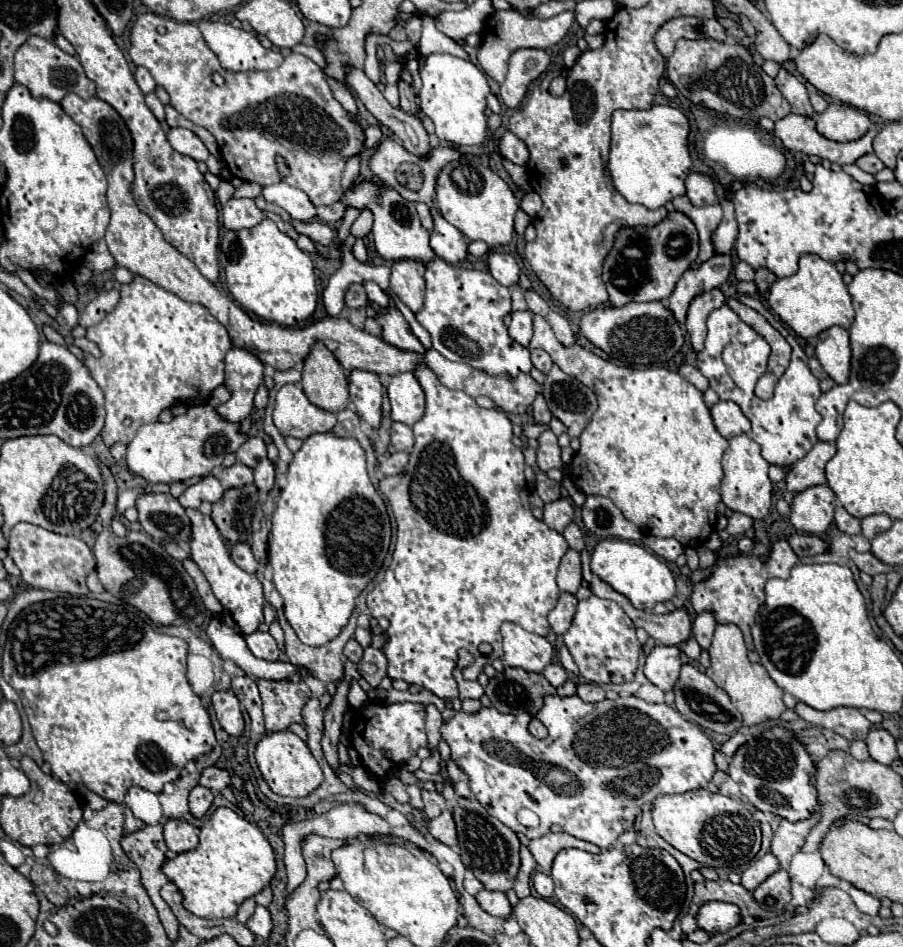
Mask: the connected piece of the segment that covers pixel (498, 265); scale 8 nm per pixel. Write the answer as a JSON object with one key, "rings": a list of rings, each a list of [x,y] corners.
{"rings":[[[490,252],[488,254],[488,270],[502,286],[514,286],[518,282],[518,264],[510,254]]]}

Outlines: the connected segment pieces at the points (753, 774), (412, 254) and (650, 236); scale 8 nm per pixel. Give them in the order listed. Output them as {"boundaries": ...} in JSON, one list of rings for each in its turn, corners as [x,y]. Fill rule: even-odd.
{"boundaries":[[[[776,726],[770,736],[760,736],[748,740],[736,750],[730,762],[730,778],[738,782],[740,792],[762,812],[772,812],[790,822],[808,818],[820,804],[816,800],[814,786],[814,762],[804,750],[802,742],[794,738],[792,732]]],[[[360,178],[356,184],[352,184],[340,198],[340,202],[334,202],[332,206],[318,206],[318,218],[322,222],[340,222],[346,214],[348,208],[356,208],[356,210],[370,210],[374,214],[374,228],[372,228],[372,236],[374,236],[374,246],[378,250],[378,254],[390,262],[396,260],[422,260],[424,264],[430,262],[434,258],[434,252],[428,244],[430,234],[422,228],[418,212],[416,212],[416,204],[408,202],[406,198],[400,198],[400,194],[396,194],[396,190],[392,190],[388,184],[378,186],[374,180],[370,178]]],[[[670,210],[664,222],[644,228],[644,226],[622,226],[614,238],[614,246],[604,258],[604,284],[610,294],[612,306],[624,306],[626,302],[650,302],[650,300],[666,300],[678,278],[684,274],[686,268],[690,268],[692,262],[698,258],[698,230],[694,222],[682,214],[680,210]]]]}

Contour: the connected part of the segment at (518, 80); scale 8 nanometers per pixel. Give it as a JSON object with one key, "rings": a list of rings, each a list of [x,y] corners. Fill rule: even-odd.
{"rings":[[[520,48],[510,56],[510,68],[506,80],[500,84],[502,102],[508,108],[518,108],[528,84],[536,80],[550,64],[550,56],[544,50],[536,48]]]}

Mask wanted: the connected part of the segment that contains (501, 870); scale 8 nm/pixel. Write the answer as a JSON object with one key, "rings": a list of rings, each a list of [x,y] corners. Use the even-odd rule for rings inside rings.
{"rings":[[[458,798],[456,808],[452,810],[456,830],[458,830],[458,846],[464,850],[460,852],[460,858],[464,866],[468,866],[474,876],[484,884],[486,890],[500,890],[506,892],[514,886],[516,872],[520,868],[520,840],[516,832],[512,832],[508,826],[504,826],[500,820],[494,820],[480,802],[474,798]]]}

